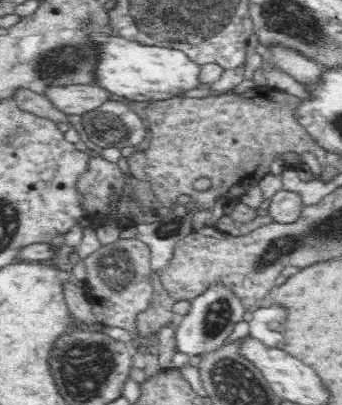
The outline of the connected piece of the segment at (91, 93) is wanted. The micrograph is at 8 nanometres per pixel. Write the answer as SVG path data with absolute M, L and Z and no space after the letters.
M81 84L66 87L51 87L47 89L45 96L49 98L51 103L63 113L70 115L80 115L83 116L88 112L94 111L99 107L102 107L105 101L111 101L113 99L113 93L101 87L101 84Z

